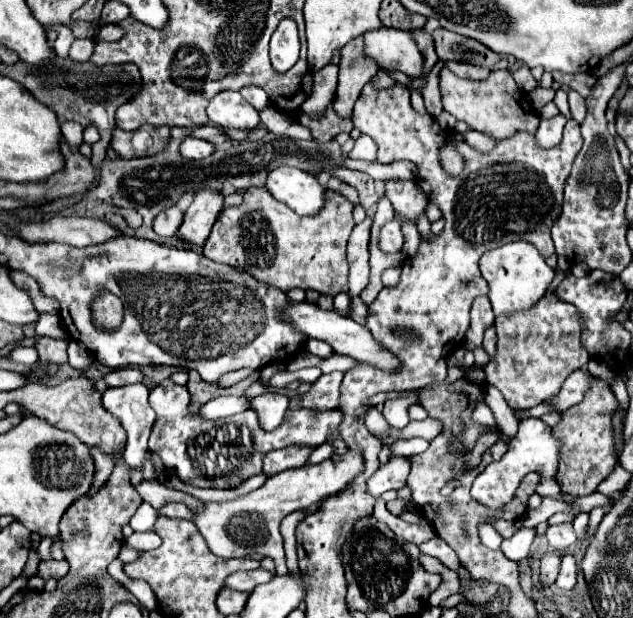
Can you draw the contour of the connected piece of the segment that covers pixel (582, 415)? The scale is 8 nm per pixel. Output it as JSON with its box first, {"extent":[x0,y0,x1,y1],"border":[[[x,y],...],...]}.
{"extent":[555,382,617,496],"border":[[[593,382],[593,388],[585,394],[583,402],[565,410],[561,414],[561,422],[555,426],[555,434],[563,442],[561,460],[559,460],[559,474],[557,482],[565,494],[571,496],[587,496],[595,492],[601,480],[605,480],[613,466],[617,464],[615,442],[613,442],[613,426],[611,414],[617,408],[617,400],[607,386],[607,382]]]}

